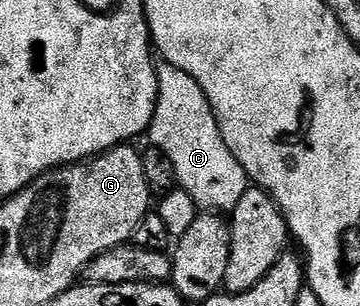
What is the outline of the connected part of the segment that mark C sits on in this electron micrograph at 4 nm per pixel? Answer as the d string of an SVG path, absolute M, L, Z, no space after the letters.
M161 60L156 63L157 68L157 103L155 104L155 116L147 131L148 141L158 146L171 160L175 168L177 186L195 200L198 211L201 212L232 212L235 204L243 200L243 192L251 188L247 172L243 172L243 164L235 160L231 148L227 148L227 140L219 132L219 124L215 120L215 112L199 84L187 76L187 72L179 72L171 63Z

